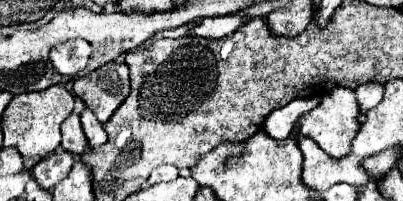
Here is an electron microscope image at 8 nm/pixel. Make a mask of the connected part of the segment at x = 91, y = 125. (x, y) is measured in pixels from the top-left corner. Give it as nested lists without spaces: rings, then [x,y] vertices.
[[[84,108],[84,112],[80,114],[80,118],[82,118],[84,134],[86,134],[86,138],[88,138],[88,148],[90,148],[90,150],[94,150],[94,148],[102,146],[102,144],[106,142],[106,138],[108,138],[108,136],[106,136],[106,132],[104,132],[102,124],[96,120],[94,112],[90,112],[88,108]]]

